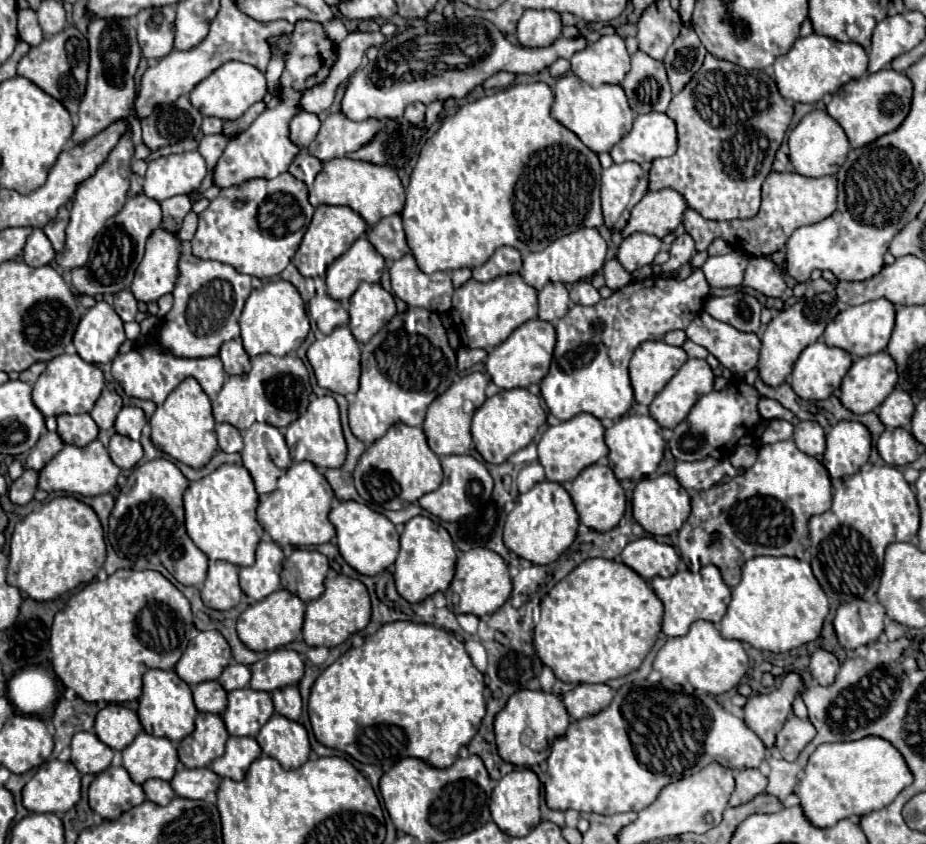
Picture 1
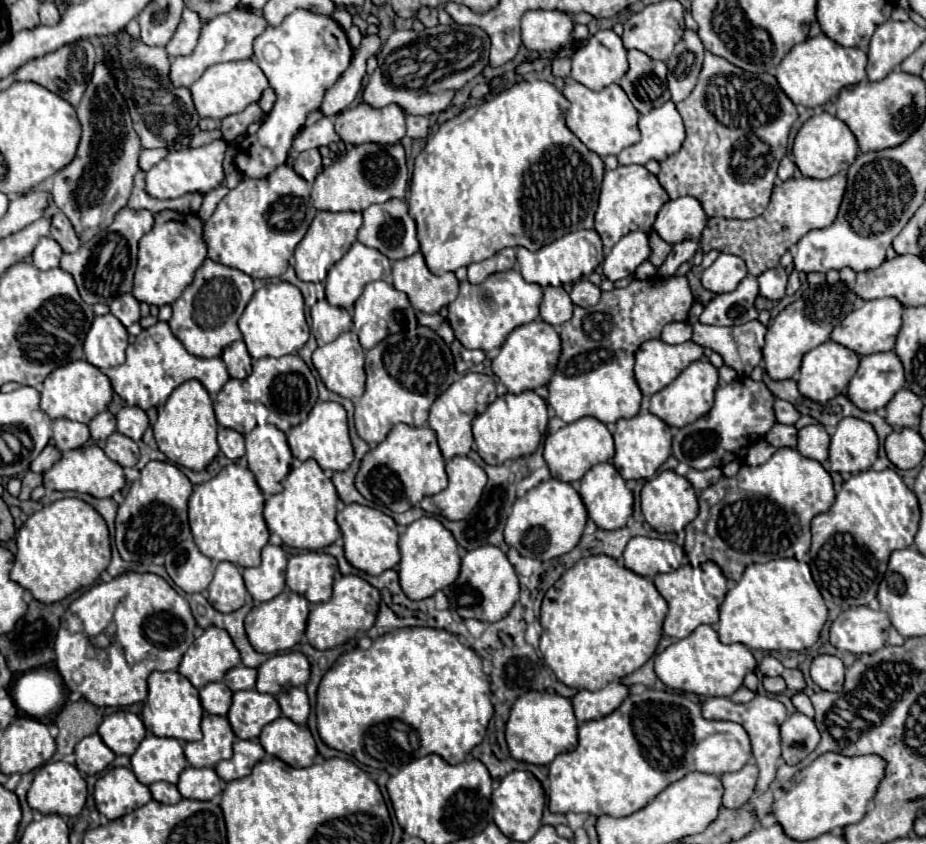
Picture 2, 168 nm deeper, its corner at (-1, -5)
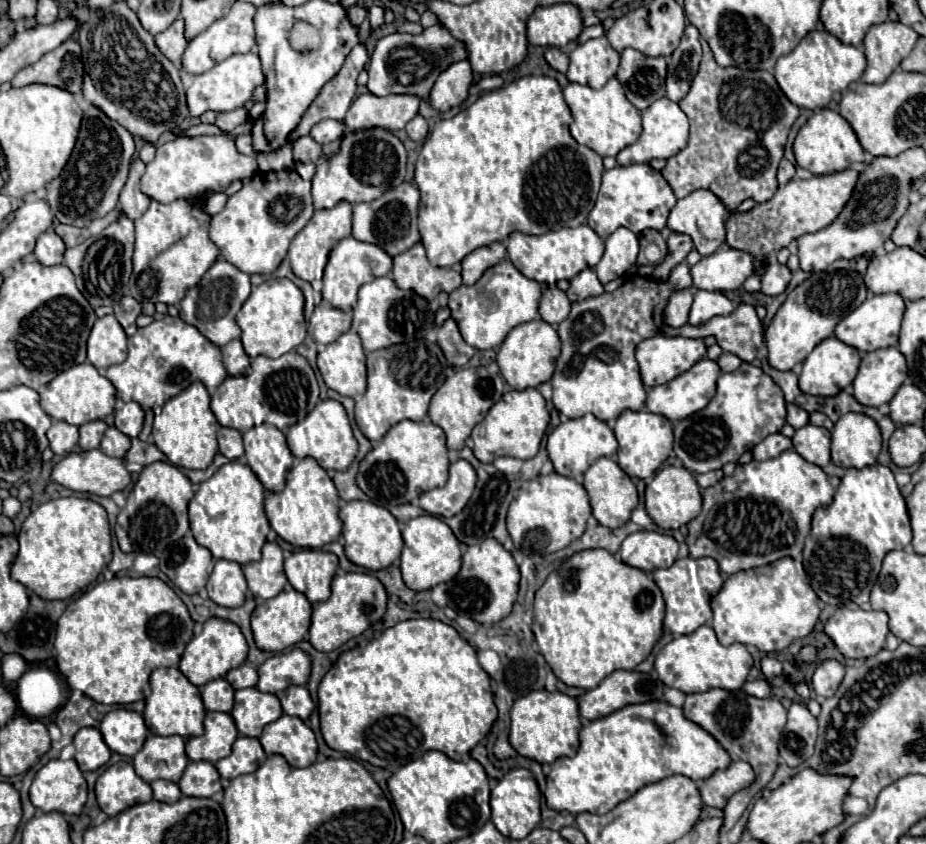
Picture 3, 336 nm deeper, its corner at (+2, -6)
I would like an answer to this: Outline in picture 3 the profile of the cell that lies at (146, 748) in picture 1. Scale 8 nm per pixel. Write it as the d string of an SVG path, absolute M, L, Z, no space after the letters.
M149 735L143 749L133 757L135 773L147 783L157 779L177 783L187 763L189 759L185 755L185 739L179 735Z

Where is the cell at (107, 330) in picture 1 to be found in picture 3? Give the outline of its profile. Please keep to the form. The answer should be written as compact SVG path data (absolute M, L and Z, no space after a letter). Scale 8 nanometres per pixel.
M105 315L95 321L87 339L87 359L99 373L127 359L127 335L115 315Z

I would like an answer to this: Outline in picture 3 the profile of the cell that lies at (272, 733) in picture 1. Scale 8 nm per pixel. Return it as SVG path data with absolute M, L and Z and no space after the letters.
M281 715L275 723L269 723L259 743L267 755L283 755L291 767L309 767L317 757L313 731L299 717L291 715Z

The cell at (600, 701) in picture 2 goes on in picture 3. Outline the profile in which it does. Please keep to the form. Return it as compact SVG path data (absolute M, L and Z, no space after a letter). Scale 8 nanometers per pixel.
M615 671L601 685L585 691L579 701L579 715L585 719L605 717L625 705L663 699L663 683L655 673Z

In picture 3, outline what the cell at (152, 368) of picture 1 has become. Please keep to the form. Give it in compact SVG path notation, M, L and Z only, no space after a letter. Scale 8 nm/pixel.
M167 315L161 321L153 321L151 325L137 329L137 333L129 337L127 359L109 367L105 377L115 385L121 401L135 401L143 409L149 405L149 409L153 409L157 415L167 399L187 389L193 381L201 381L205 387L219 387L227 377L227 371L223 367L219 347L215 347L195 327L183 323L179 317Z

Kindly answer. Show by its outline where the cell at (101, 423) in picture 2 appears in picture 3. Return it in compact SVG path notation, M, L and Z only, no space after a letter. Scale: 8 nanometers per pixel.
M89 421L85 425L79 427L79 433L81 433L81 439L79 439L79 445L89 451L89 449L97 449L101 439L103 439L103 433L107 429L107 423L105 421Z

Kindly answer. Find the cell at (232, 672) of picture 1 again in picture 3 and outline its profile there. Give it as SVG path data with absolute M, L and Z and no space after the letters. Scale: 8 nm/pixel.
M243 663L237 669L231 669L225 679L231 683L233 689L245 689L245 687L255 687L257 683L257 667L251 663Z

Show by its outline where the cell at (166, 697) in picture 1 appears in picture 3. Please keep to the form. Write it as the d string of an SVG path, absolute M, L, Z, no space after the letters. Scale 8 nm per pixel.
M155 669L149 679L151 695L145 699L145 725L153 735L179 735L183 739L203 735L203 717L205 707L199 695L199 689L189 683L189 679L177 669Z

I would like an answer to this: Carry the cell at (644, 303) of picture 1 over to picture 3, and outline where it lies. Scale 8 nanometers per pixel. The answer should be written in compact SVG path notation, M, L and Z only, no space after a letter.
M687 263L677 265L669 279L655 281L651 277L631 277L627 279L619 289L613 293L603 293L599 297L583 299L579 303L571 305L569 317L559 323L557 333L561 339L561 355L555 365L555 373L551 377L553 385L553 405L555 409L565 415L567 419L577 419L587 413L595 415L601 421L613 421L617 419L625 409L629 411L641 411L645 407L645 387L639 377L639 367L635 361L635 347L649 337L655 337L663 327L663 313L669 303L669 297L675 291L689 289L693 285L691 271Z

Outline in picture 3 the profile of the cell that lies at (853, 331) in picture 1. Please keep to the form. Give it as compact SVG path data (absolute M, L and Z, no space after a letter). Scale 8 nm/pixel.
M895 293L869 295L853 313L849 313L837 327L835 337L859 351L877 351L885 347L895 347L899 339L899 327L905 311L905 301Z

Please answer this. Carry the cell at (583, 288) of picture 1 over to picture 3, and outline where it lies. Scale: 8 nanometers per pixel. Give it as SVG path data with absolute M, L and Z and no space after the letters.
M585 269L571 279L571 287L567 289L567 297L571 301L583 301L587 297L597 297L603 293L603 285L597 279L593 269Z

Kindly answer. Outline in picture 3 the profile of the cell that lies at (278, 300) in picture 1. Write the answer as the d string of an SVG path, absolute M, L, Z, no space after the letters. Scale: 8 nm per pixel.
M271 279L253 287L249 299L243 303L237 313L237 325L241 327L241 341L247 355L253 359L265 355L271 359L281 357L283 353L293 351L303 343L307 335L307 323L303 319L303 293L289 279Z

